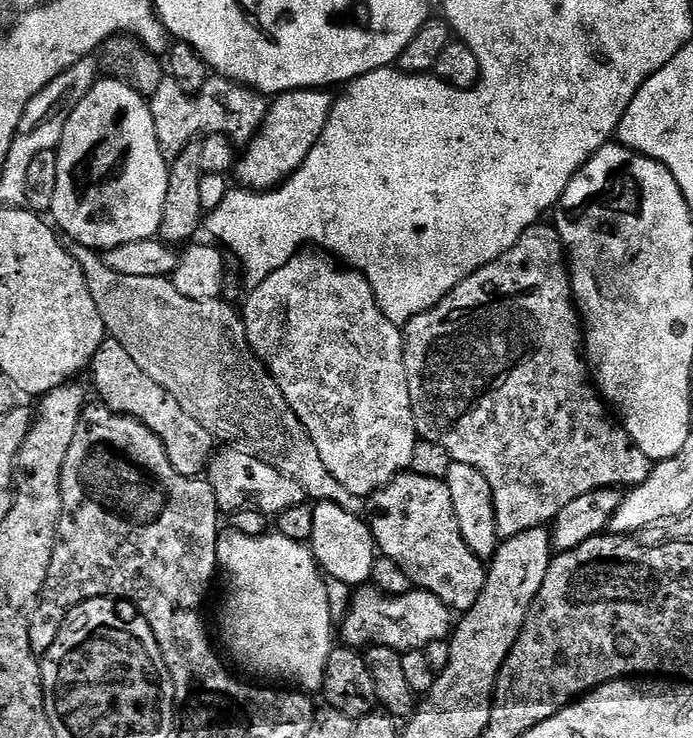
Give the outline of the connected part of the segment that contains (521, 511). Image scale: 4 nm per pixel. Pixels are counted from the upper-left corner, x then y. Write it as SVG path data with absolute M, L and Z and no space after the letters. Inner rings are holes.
M548 222L535 224L518 238L518 242L506 254L494 262L482 266L470 274L461 284L454 286L438 306L415 316L403 325L404 361L408 371L410 402L416 423L416 434L420 440L440 444L450 458L457 464L474 466L490 482L492 501L496 507L496 529L502 538L517 536L526 530L551 525L556 515L574 498L582 498L591 492L600 492L604 488L631 490L646 482L651 474L654 462L633 442L624 426L610 411L609 405L602 399L595 383L590 379L590 369L584 351L584 329L576 302L572 298L572 281L566 263L564 243L558 230Z

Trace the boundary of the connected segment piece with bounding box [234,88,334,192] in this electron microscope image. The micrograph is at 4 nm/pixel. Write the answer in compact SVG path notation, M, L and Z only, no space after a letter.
M299 88L296 92L279 93L269 103L260 131L248 141L235 161L234 175L240 179L237 181L253 192L267 192L289 180L310 150L314 150L318 138L322 138L333 103L333 93L328 90Z

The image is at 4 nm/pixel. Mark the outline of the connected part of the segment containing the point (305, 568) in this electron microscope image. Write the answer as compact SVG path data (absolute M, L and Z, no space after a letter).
M228 530L221 531L218 538L218 565L228 575L228 589L224 592L224 605L220 608L220 636L224 639L223 651L228 651L227 659L233 665L237 664L241 668L241 673L247 674L249 677L255 678L260 682L280 682L276 680L293 680L297 689L303 690L308 694L316 694L323 689L324 686L324 671L326 670L326 662L328 655L332 652L334 641L332 641L332 632L334 636L334 619L331 616L330 602L327 601L327 586L325 584L325 577L322 575L322 569L317 564L316 558L312 553L311 547L307 543L300 543L298 541L291 541L279 534L272 534L272 536L247 536L244 532L228 532Z

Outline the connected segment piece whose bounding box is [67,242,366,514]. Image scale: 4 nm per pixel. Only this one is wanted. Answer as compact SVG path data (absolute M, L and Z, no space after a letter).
M69 243L67 250L82 266L88 289L94 298L94 306L98 306L98 314L102 318L107 335L117 340L126 350L126 354L130 354L130 358L138 362L141 370L150 374L154 382L158 382L158 386L174 394L174 398L178 398L178 406L182 406L182 410L186 410L190 418L202 422L202 426L206 426L206 430L210 430L210 434L217 441L225 440L228 443L225 445L239 446L251 452L274 470L298 482L309 501L336 503L357 514L365 511L365 501L350 494L350 490L346 490L346 486L342 486L342 482L338 482L338 478L334 478L334 474L326 470L326 462L322 462L318 446L314 446L310 434L286 402L278 382L253 354L246 338L243 315L233 305L221 299L186 298L186 294L178 294L171 279L162 276L130 278L130 274L118 274L118 270L110 270L99 251L87 248L85 244Z

